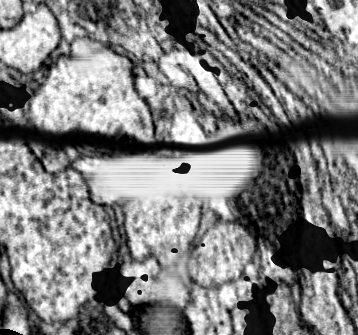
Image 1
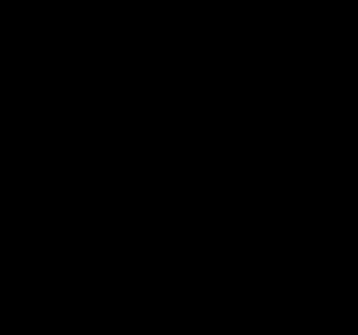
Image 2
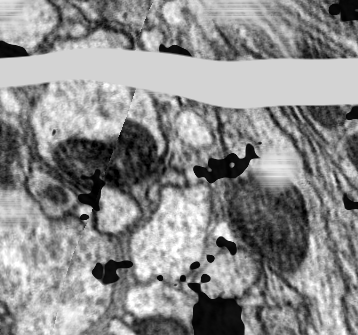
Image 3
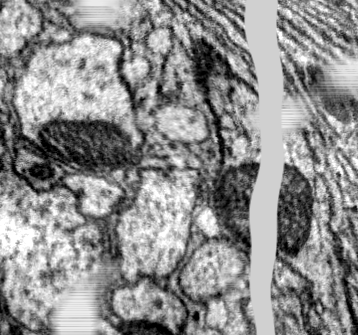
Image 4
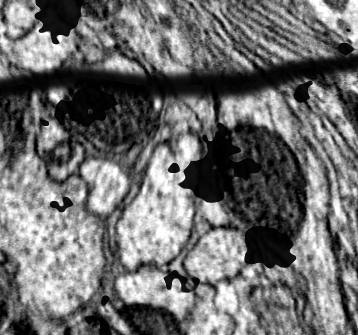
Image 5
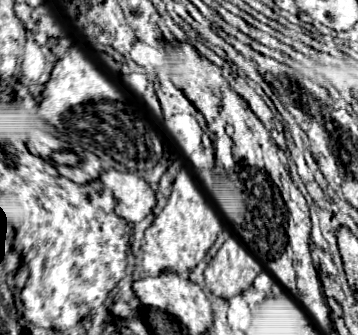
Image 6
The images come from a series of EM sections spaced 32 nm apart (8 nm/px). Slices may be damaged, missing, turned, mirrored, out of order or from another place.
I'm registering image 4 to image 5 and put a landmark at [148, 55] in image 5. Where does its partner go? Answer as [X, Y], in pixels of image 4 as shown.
[126, 28]

